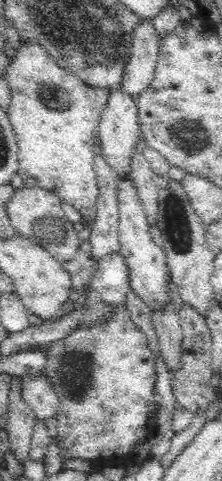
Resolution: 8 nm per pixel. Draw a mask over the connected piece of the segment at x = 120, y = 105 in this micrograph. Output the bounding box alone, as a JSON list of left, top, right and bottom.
[97,87,141,178]

